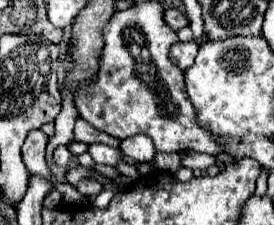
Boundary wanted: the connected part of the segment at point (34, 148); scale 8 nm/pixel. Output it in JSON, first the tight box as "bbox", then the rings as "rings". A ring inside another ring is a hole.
{"bbox":[22,129,56,181],"rings":[[[40,129],[32,131],[22,145],[22,159],[32,175],[40,175],[40,177],[56,181],[56,177],[48,171],[46,161],[44,161],[46,143],[48,143],[48,137],[44,137],[44,133],[40,133]]]}

